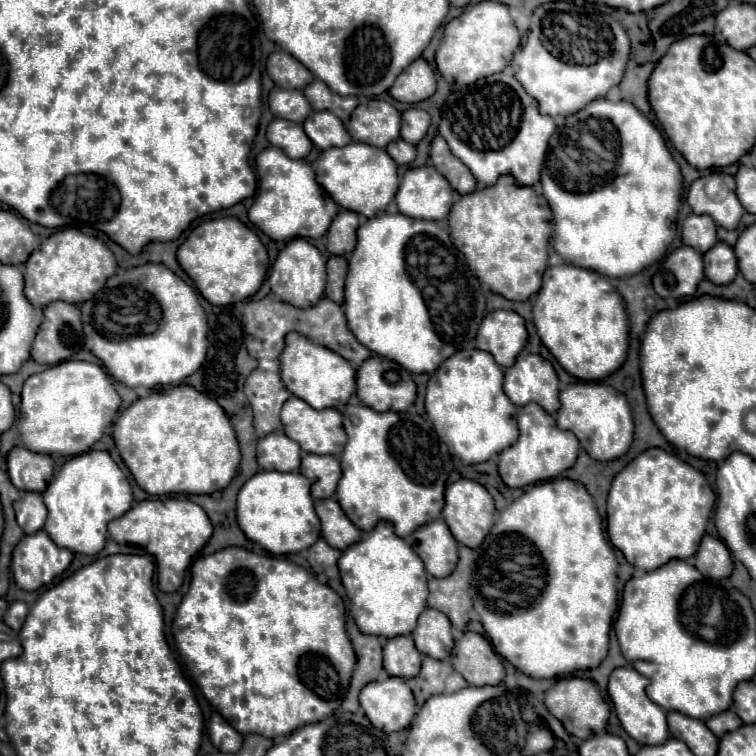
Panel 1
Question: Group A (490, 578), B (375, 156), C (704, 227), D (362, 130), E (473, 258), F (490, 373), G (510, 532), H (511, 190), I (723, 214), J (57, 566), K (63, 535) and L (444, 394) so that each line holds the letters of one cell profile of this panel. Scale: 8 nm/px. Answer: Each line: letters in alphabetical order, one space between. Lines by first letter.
A G
B
C
D
E H
F L
I
J
K

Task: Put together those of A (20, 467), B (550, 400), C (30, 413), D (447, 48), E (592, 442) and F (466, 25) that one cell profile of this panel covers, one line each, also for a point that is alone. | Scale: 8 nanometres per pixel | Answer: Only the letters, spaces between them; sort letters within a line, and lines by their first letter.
A
B
C
D F
E

